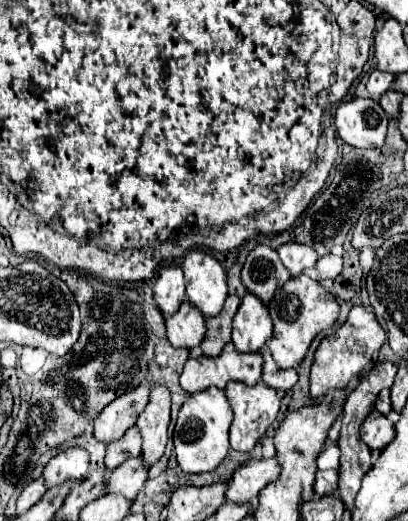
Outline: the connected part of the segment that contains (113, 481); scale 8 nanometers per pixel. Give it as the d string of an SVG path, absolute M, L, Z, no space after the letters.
M131 458L125 460L123 466L117 466L111 472L107 480L107 492L119 492L127 500L133 500L139 494L145 480L147 480L147 468L141 466L139 458Z

